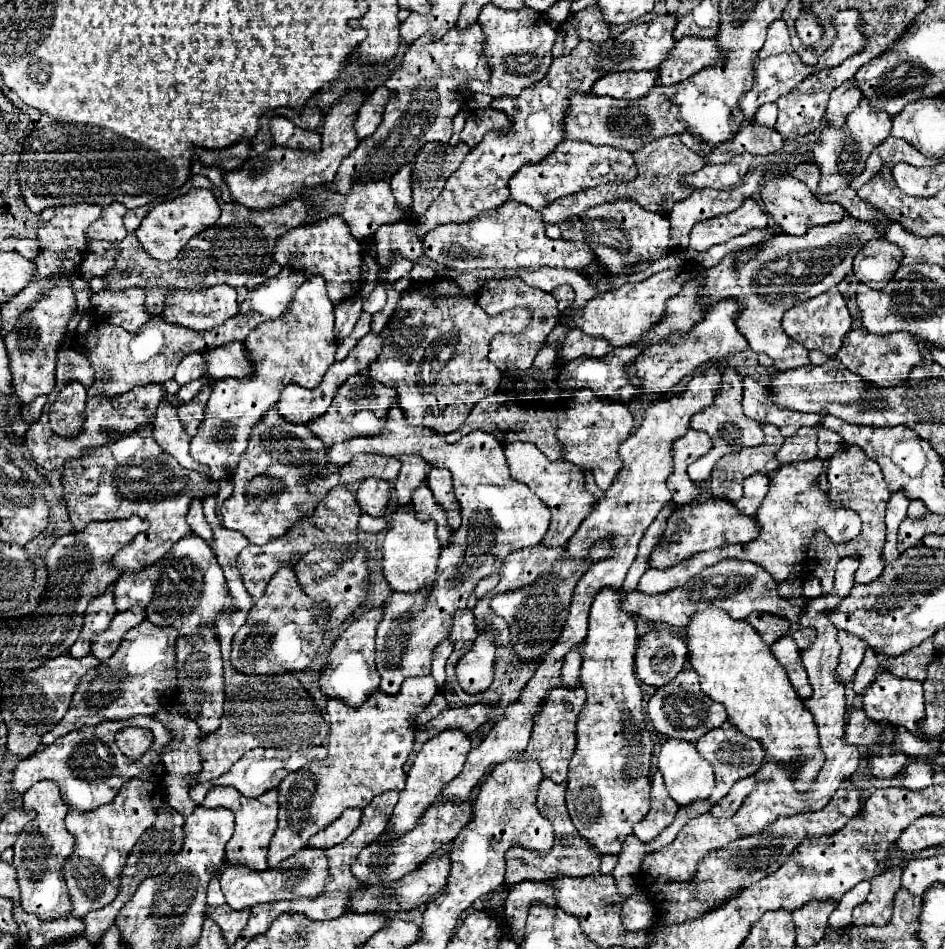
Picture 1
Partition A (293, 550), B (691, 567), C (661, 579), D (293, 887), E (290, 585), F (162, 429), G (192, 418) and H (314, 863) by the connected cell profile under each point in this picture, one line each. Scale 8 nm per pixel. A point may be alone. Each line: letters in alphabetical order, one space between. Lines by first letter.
A
B C
D H
E
F
G

